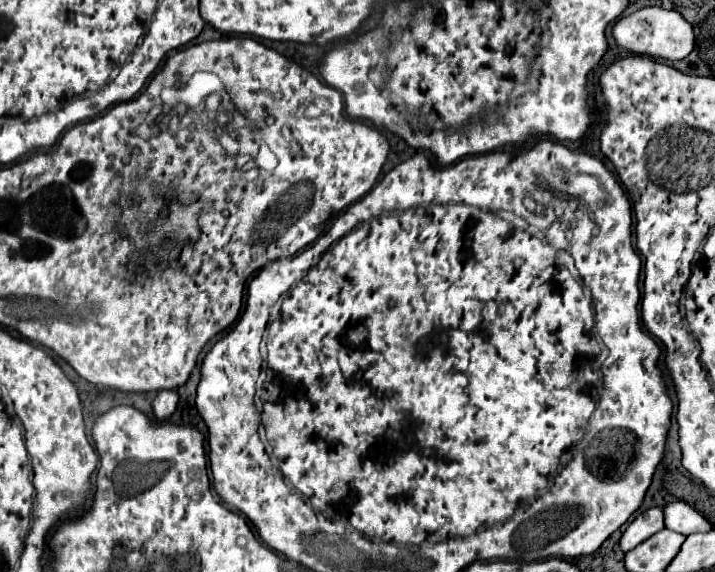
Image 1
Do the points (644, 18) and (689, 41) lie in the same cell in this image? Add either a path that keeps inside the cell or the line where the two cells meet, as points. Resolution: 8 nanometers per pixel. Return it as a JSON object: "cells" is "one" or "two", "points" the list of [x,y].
{"cells":"one","points":[[666,25]]}

